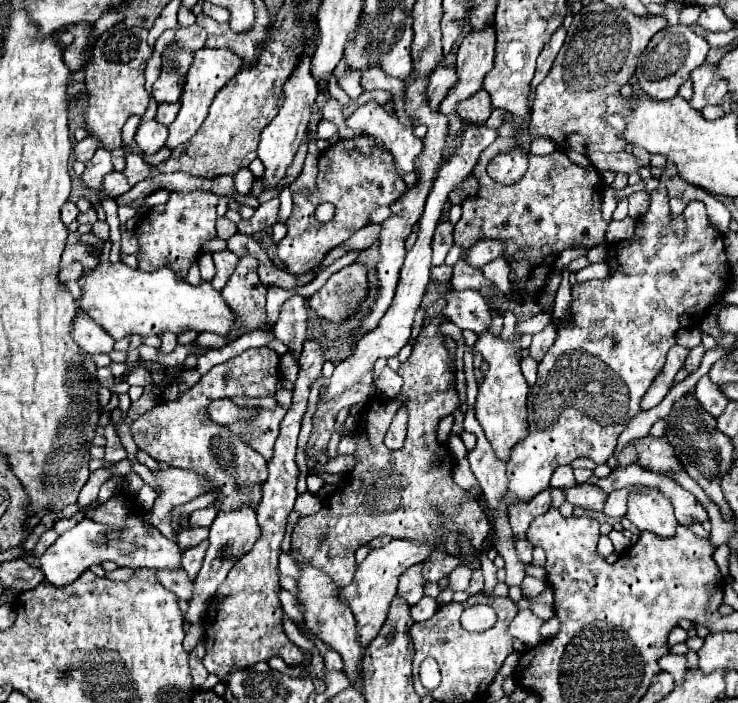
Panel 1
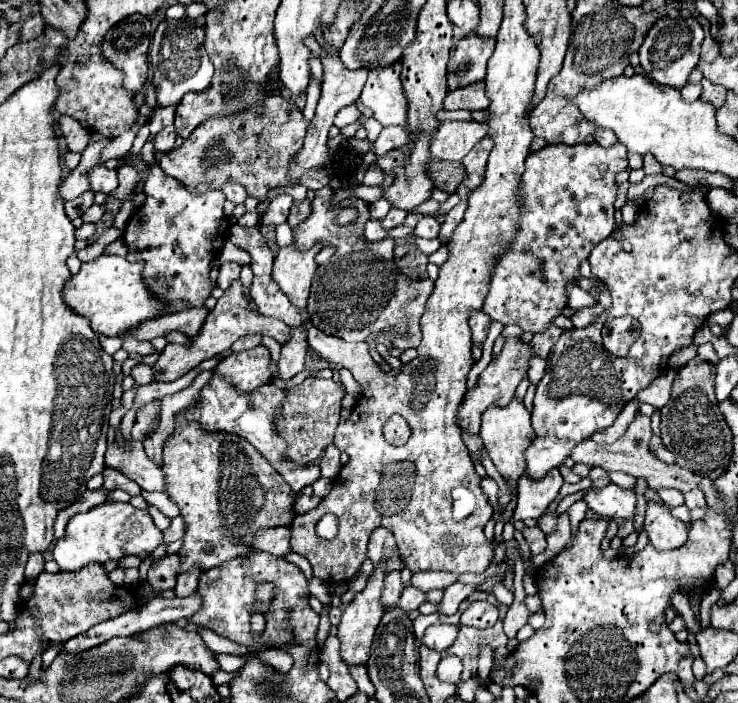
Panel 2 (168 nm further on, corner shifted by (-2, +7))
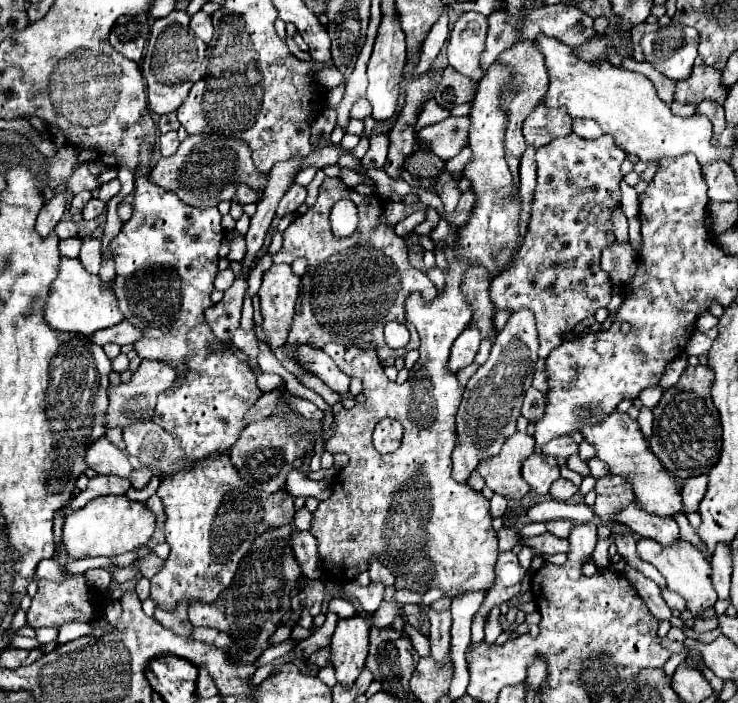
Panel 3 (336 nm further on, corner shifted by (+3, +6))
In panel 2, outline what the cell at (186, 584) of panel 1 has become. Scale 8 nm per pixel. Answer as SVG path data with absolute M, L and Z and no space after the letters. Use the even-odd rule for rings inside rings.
M178 555L160 557L148 569L148 583L150 583L150 587L154 587L158 591L174 589L178 571L180 571L180 557Z

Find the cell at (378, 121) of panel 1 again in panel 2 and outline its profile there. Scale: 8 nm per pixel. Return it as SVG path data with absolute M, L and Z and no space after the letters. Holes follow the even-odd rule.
M400 63L394 69L378 69L378 73L370 73L370 81L366 81L360 101L372 109L374 119L382 127L408 127L408 101L400 83Z

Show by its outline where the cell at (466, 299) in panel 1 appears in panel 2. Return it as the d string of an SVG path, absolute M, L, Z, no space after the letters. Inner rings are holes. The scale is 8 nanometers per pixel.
M472 311L468 325L472 329L472 341L474 343L482 343L488 335L488 327L490 327L490 317L484 311Z

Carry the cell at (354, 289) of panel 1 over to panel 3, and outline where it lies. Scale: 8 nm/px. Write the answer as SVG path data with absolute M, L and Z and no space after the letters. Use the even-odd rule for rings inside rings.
M327 176L319 188L315 206L305 214L295 216L291 226L283 232L283 248L273 254L275 264L291 264L299 256L307 258L307 272L301 278L303 296L285 342L285 356L303 368L293 356L295 346L309 344L321 350L337 336L353 336L359 342L377 342L375 346L382 359L405 356L409 350L417 350L417 330L405 318L405 298L417 290L429 303L437 296L437 290L425 272L419 272L409 264L407 250L407 242L395 234L385 218L385 200L379 194L359 194L347 188L339 178ZM343 198L357 200L359 226L353 236L335 238L329 224L329 212L335 202ZM391 320L405 324L411 332L411 340L403 349L391 350L383 344L383 328Z

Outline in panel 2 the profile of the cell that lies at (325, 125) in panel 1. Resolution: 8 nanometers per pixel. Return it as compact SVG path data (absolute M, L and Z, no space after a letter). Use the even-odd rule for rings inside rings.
M350 105L350 107L344 107L344 109L336 115L334 125L336 125L336 127L344 127L344 125L354 123L358 117L360 117L360 111L358 111L354 105Z

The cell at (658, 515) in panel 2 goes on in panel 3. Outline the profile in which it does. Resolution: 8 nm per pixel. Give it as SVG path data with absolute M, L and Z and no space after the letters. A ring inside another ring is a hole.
M641 538L637 542L637 553L643 561L651 563L663 574L663 578L667 582L667 588L671 592L677 592L677 594L683 596L683 600L687 602L687 610L693 616L699 618L703 612L707 612L709 608L715 606L717 592L711 584L711 564L703 558L703 554L695 546L681 540L681 542L677 542L677 546L663 548L661 544L657 544L653 540Z

